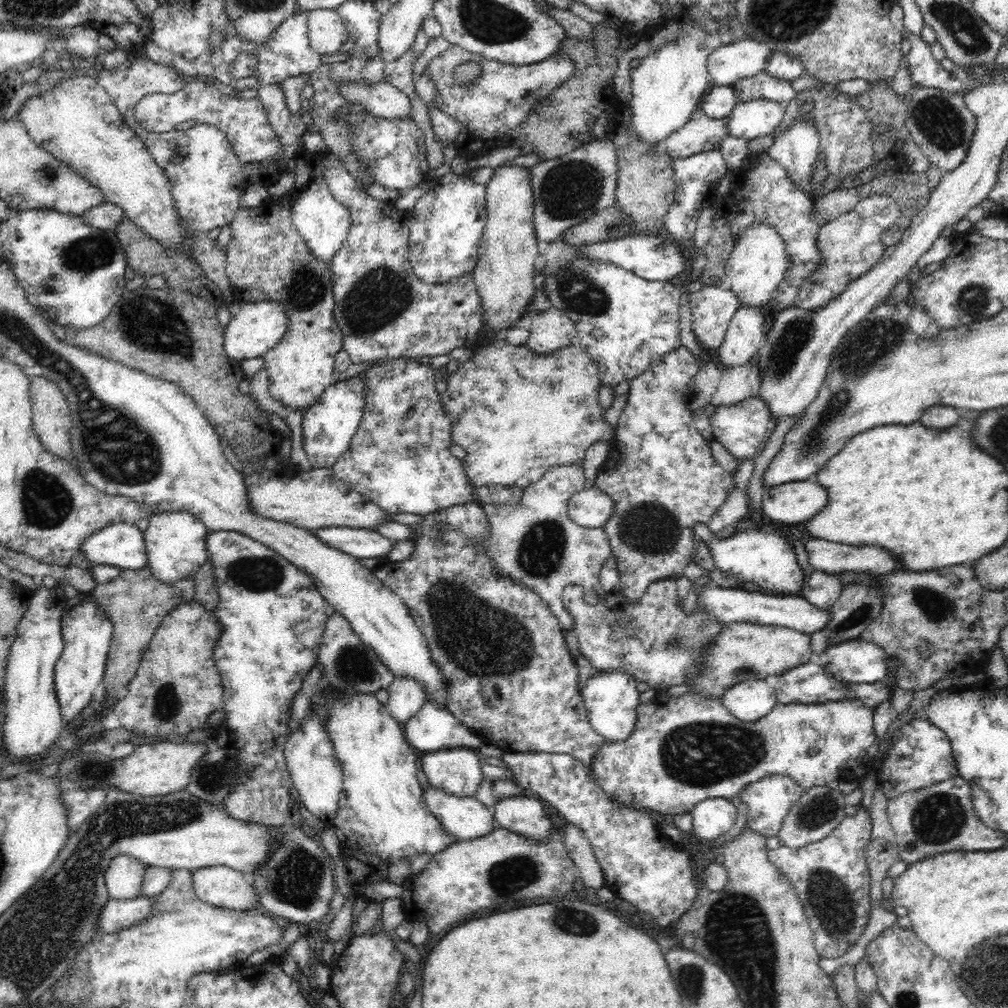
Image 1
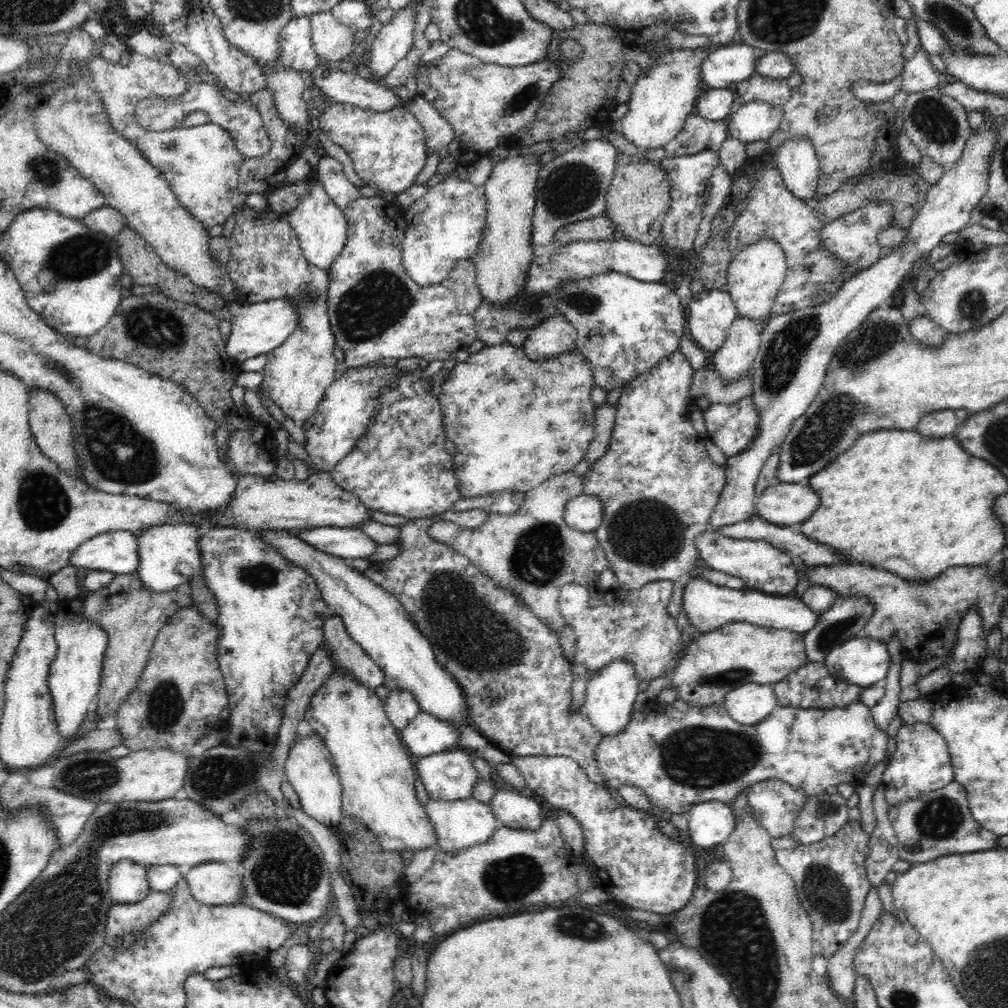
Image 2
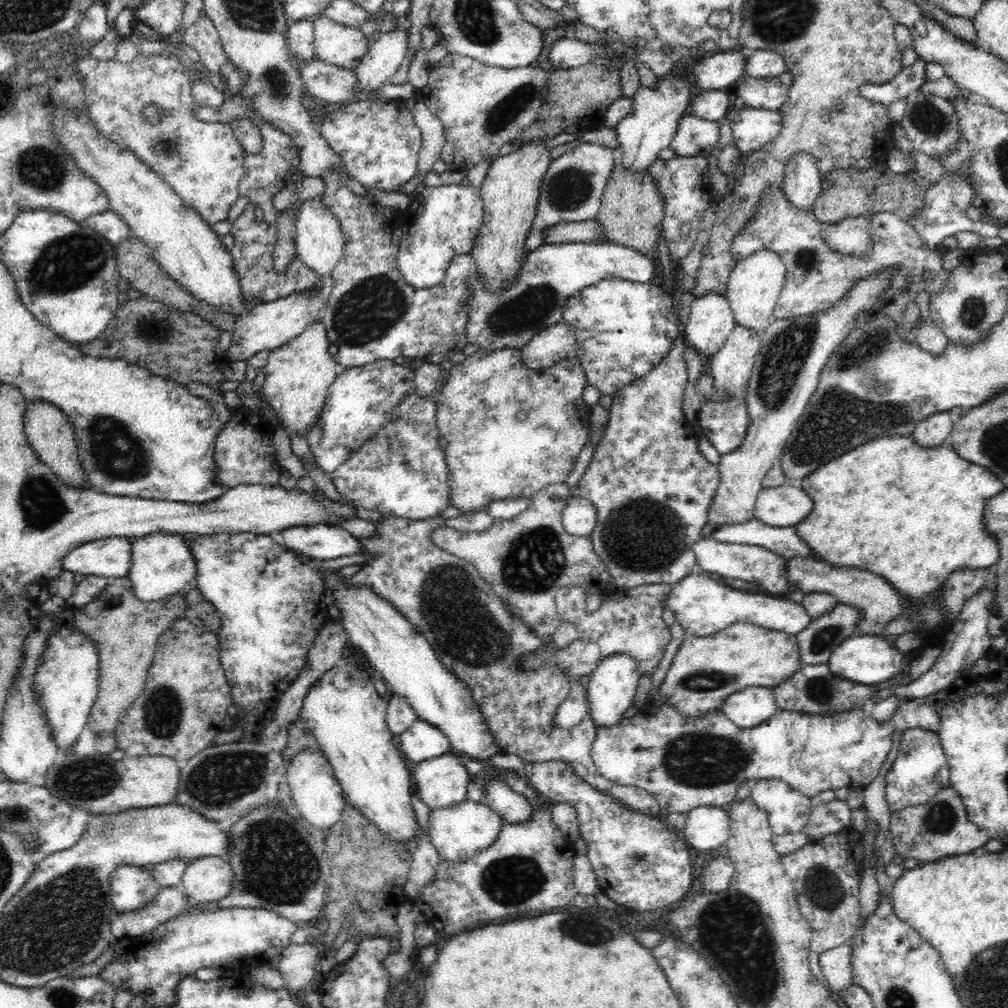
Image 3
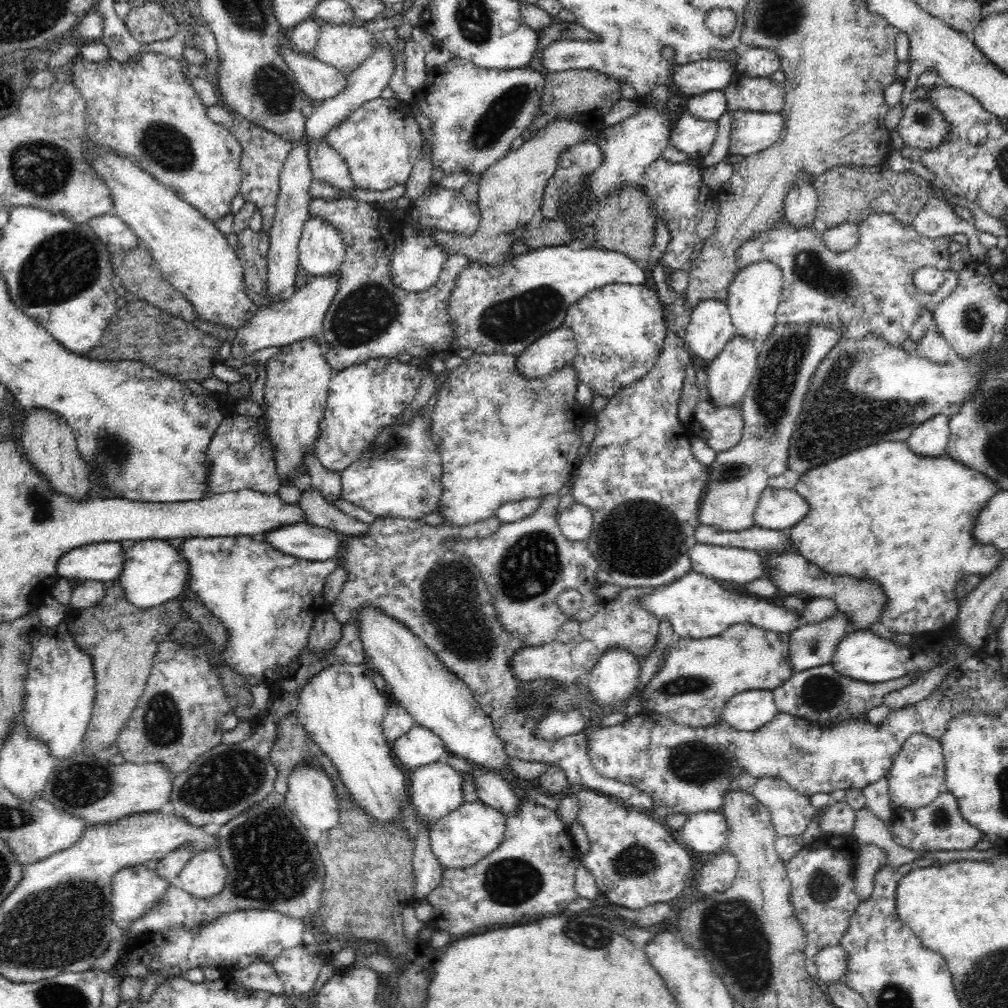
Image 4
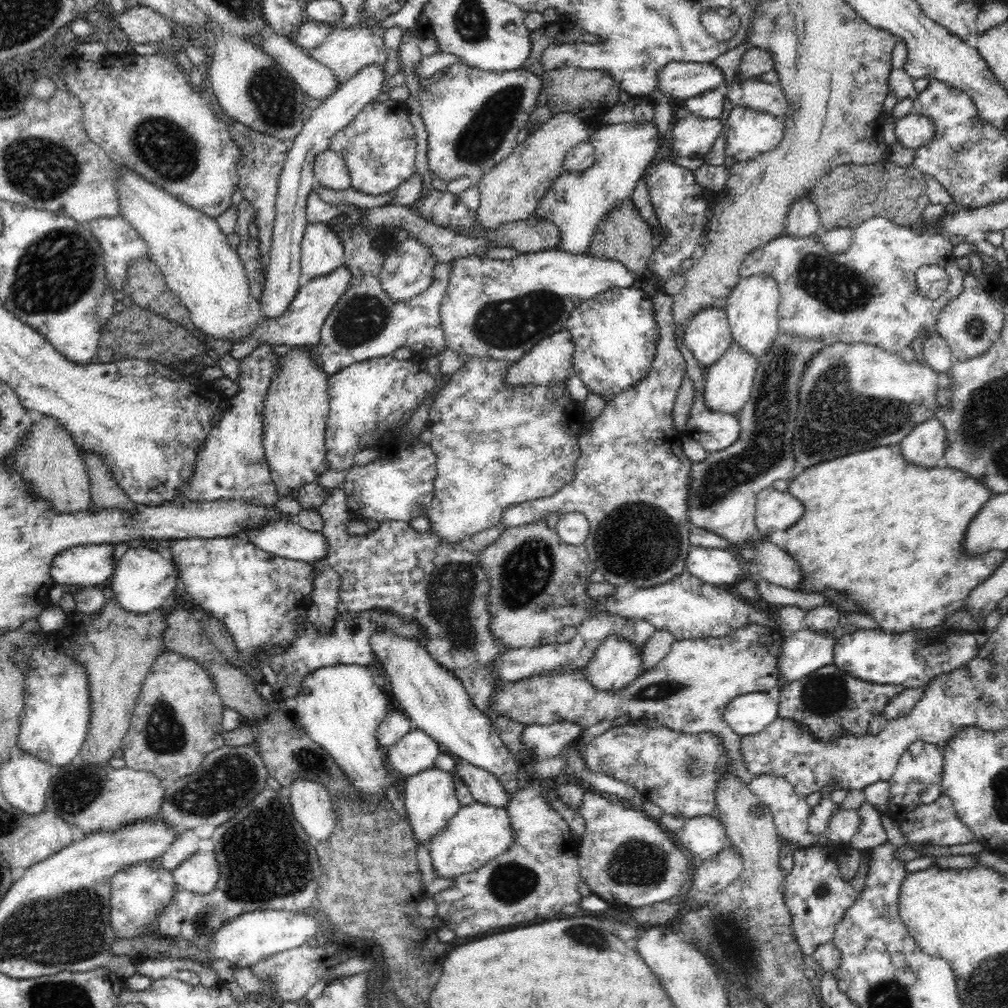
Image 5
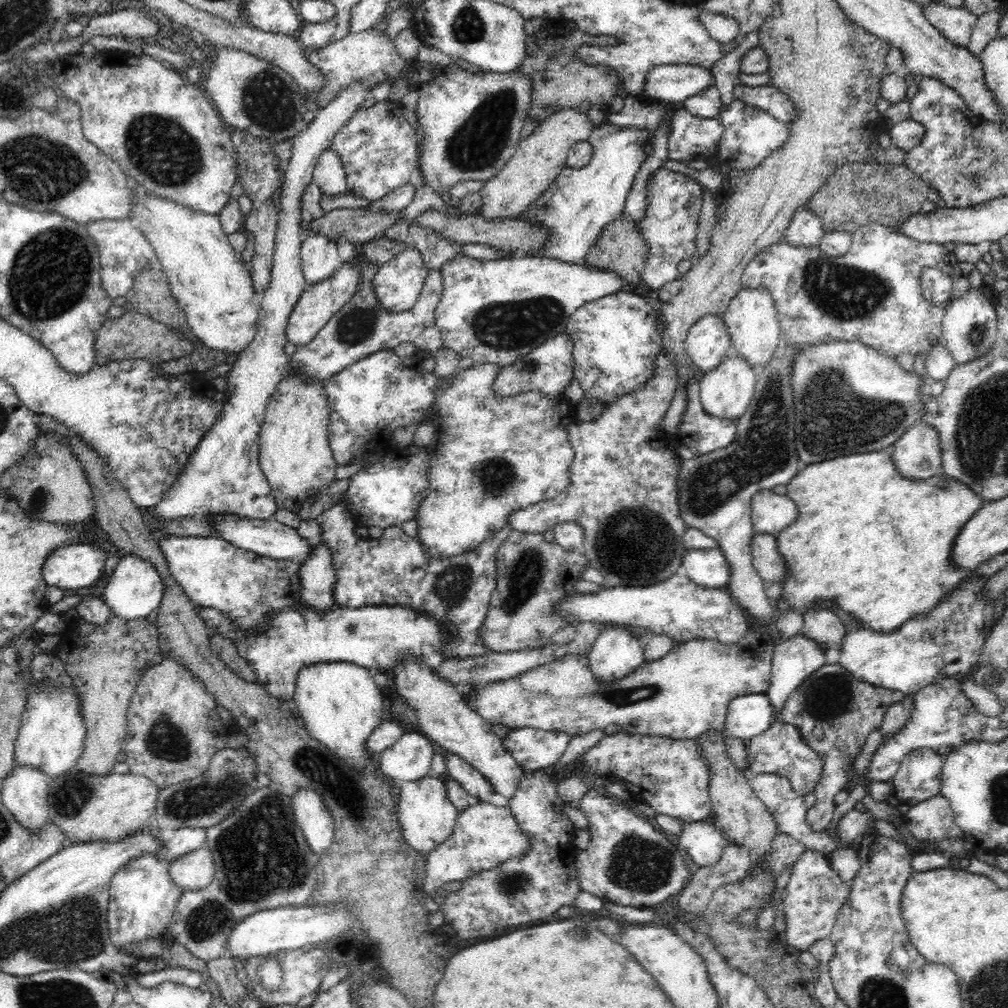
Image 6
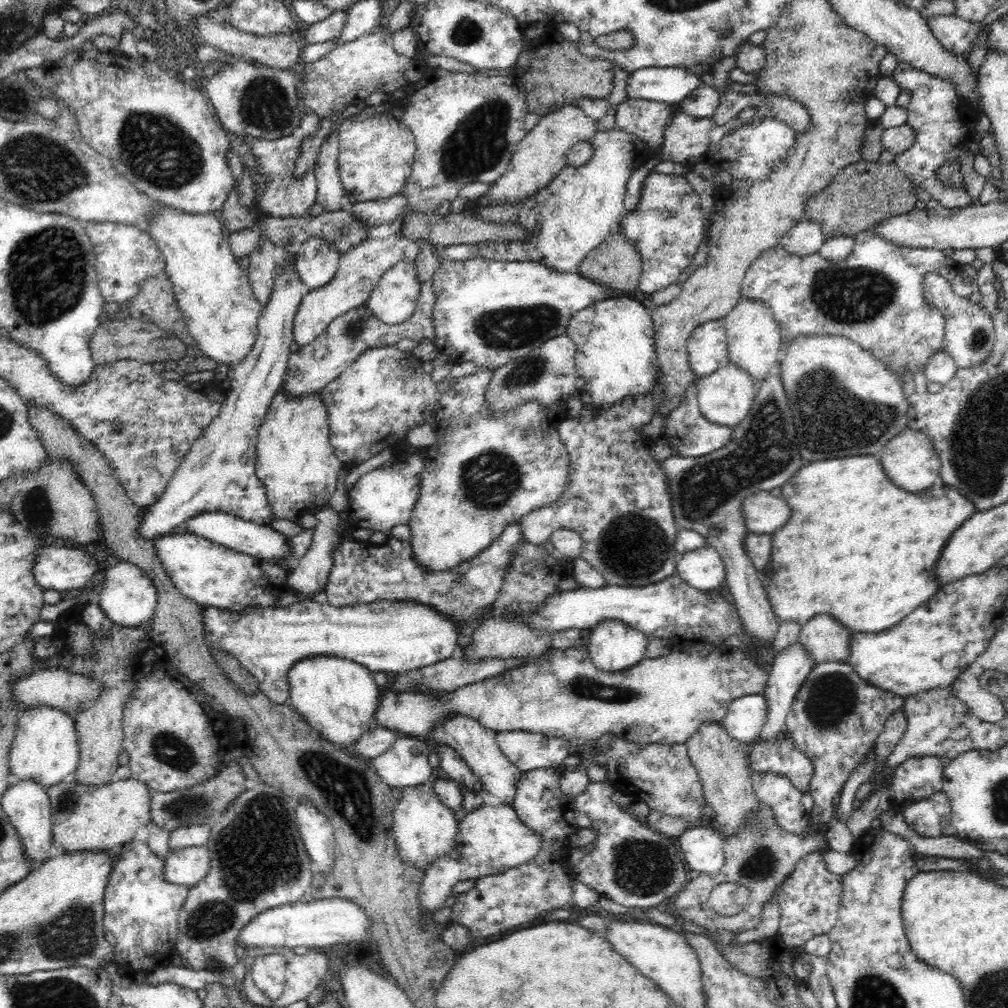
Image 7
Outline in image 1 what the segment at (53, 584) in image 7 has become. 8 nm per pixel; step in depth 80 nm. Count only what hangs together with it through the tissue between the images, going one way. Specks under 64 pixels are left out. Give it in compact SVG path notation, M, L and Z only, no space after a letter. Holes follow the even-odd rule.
M129 522L110 524L89 536L81 546L86 565L104 564L138 570L147 563L144 533Z

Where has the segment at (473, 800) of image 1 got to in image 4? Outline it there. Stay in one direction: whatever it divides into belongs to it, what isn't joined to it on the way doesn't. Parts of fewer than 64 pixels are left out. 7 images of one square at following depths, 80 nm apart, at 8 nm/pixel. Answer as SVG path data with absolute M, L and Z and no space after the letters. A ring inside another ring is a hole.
M482 801L462 803L456 810L430 826L429 840L432 853L436 854L443 871L464 869L480 863L484 856L495 852L504 841L507 817L503 812L484 804Z

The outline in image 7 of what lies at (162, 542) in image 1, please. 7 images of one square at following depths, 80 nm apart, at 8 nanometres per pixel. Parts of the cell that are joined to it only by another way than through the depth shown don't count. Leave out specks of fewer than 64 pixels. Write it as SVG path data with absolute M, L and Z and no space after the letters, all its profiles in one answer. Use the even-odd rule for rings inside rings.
M120 561L114 566L107 567L102 576L103 587L97 600L99 607L113 624L132 628L132 626L148 625L152 621L157 603L157 590L150 577L144 574L141 568Z

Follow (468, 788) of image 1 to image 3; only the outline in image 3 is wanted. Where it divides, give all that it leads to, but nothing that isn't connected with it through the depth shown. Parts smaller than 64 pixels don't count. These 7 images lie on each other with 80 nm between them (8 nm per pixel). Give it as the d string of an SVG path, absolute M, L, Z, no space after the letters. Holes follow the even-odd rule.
M452 752L409 764L416 778L417 798L429 808L446 808L467 797L471 774Z

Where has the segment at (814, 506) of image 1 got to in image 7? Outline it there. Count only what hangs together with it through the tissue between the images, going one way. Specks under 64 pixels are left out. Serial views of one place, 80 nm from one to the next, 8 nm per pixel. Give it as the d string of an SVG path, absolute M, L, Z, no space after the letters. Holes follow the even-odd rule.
M757 491L741 504L744 524L750 533L772 535L788 522L788 503L769 491Z

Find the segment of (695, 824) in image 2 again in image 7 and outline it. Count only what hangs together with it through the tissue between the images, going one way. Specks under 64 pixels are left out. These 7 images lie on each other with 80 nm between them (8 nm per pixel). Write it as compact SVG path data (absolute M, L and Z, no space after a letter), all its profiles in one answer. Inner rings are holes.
M690 826L675 842L691 875L716 875L725 866L726 840L714 828Z

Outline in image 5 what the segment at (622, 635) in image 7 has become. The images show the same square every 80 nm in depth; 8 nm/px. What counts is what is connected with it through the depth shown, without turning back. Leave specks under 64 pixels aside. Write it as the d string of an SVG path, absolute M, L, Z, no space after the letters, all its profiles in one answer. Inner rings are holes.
M606 636L586 667L588 681L602 691L627 687L642 671L642 655L632 641Z

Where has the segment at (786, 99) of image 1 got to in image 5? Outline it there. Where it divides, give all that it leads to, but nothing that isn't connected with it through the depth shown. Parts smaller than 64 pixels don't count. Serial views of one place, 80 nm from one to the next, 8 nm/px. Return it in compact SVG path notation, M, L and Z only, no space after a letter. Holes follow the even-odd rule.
M756 79L732 82L728 86L726 97L733 106L767 112L776 118L785 118L788 114L788 101L779 83Z

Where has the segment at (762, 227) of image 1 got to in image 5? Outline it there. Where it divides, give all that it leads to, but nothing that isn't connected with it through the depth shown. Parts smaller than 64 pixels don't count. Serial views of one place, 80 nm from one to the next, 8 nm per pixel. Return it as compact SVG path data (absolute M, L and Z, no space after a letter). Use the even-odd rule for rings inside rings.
M754 274L748 278L740 277L740 282L732 288L727 306L724 308L733 342L758 359L769 352L768 348L772 346L772 342L776 340L780 331L778 309L779 300L782 297L777 286L778 284L769 274Z

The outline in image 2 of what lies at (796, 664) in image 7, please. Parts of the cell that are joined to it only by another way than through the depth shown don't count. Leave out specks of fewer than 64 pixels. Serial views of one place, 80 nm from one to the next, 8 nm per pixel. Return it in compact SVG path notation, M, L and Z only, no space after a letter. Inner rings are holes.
M838 597L826 612L819 615L816 626L803 635L808 660L822 663L832 648L861 635L873 612L869 598Z

